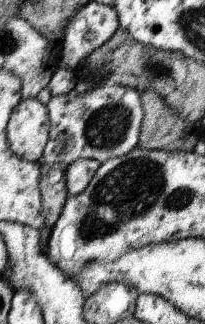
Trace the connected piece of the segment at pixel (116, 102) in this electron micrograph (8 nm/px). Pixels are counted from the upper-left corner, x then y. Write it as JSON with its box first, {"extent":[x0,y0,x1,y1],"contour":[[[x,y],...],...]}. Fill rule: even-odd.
{"extent":[43,84,144,167],"contour":[[[103,84],[83,96],[73,90],[67,96],[52,97],[47,110],[50,130],[43,153],[44,164],[61,163],[66,167],[80,158],[107,162],[125,156],[139,144],[144,112],[140,93],[131,86]]]}

